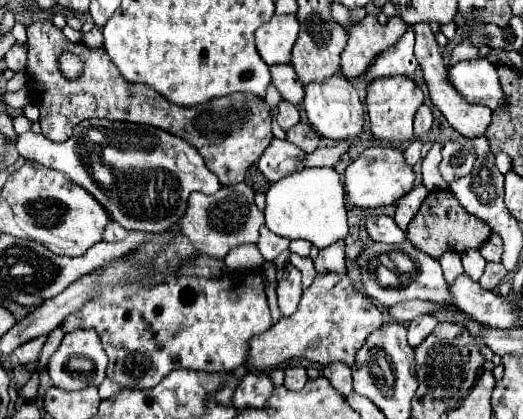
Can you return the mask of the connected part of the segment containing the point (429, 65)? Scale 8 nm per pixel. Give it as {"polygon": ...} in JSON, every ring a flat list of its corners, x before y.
{"polygon":[[416,23,414,27,414,35,416,35,416,47,414,47,414,55,416,55,416,61,420,63,420,69,424,73,424,79,428,83,428,89,430,89,430,99,432,103,444,113,444,117,448,119,448,123,458,131,462,133,464,137,474,137,474,135,482,135,486,131,486,127,490,125,492,121,492,109,484,105,468,105,448,83,448,71,444,69,444,61,442,61,442,53,436,45,436,39,434,39,434,33,430,31,430,27,426,23]]}

